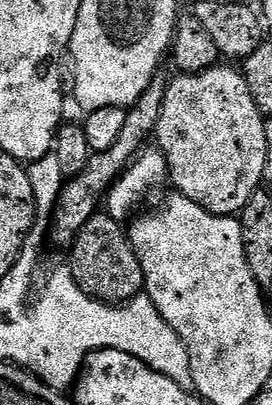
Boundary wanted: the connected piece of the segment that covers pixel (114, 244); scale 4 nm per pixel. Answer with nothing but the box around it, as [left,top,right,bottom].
[70,212,144,304]

